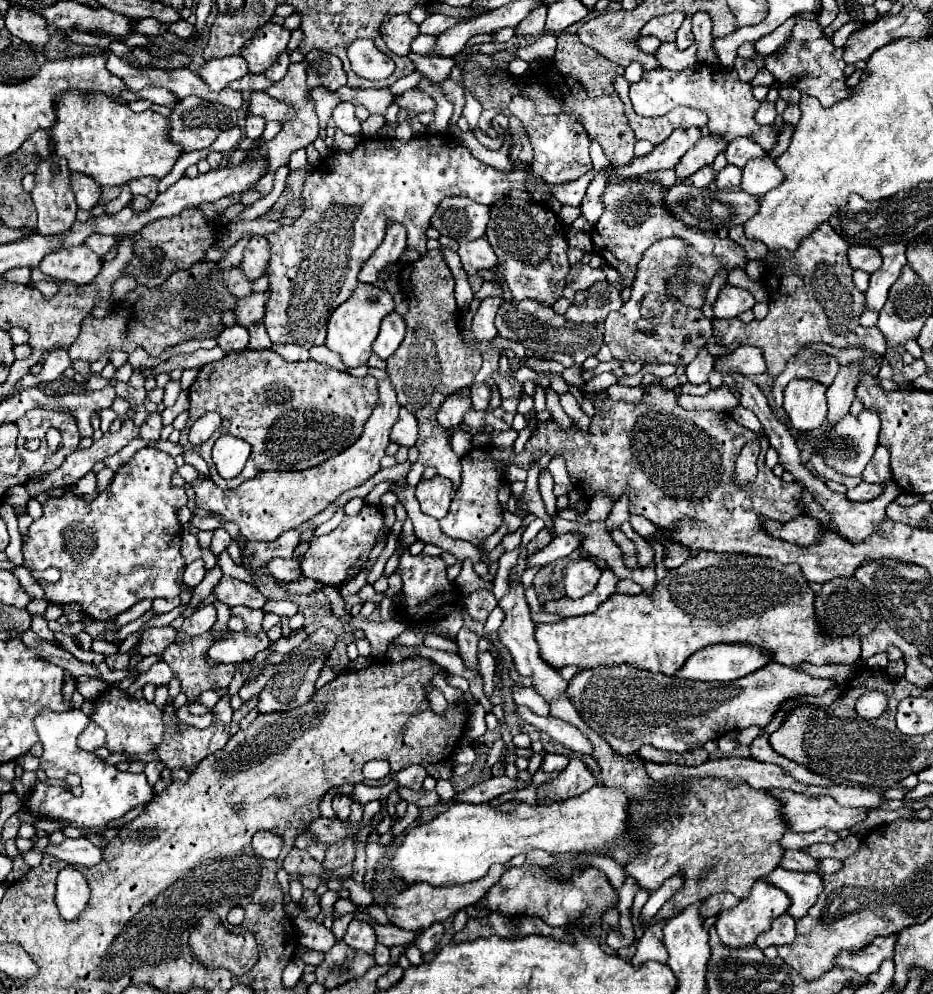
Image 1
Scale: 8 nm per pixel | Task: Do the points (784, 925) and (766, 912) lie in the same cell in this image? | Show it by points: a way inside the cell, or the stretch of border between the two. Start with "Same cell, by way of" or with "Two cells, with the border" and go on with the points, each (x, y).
Two cells, with the border (753, 946), (755, 940), (763, 932), (771, 928), (771, 924), (779, 916), (789, 912)

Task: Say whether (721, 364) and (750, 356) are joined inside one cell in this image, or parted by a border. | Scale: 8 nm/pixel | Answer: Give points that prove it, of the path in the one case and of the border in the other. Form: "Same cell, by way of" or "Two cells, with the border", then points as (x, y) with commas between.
Same cell, by way of (736, 361)

